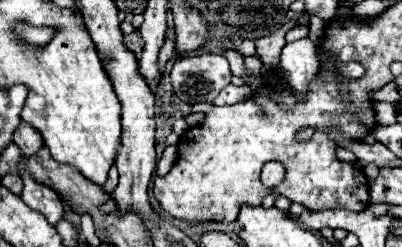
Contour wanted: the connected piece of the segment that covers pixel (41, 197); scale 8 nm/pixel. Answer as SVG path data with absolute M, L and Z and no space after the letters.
M19 162L19 168L21 168L21 178L23 178L21 200L23 200L29 208L41 212L41 214L49 220L49 224L55 226L55 224L63 218L63 202L61 202L61 198L59 198L51 188L37 184L37 182L27 174L23 162Z

